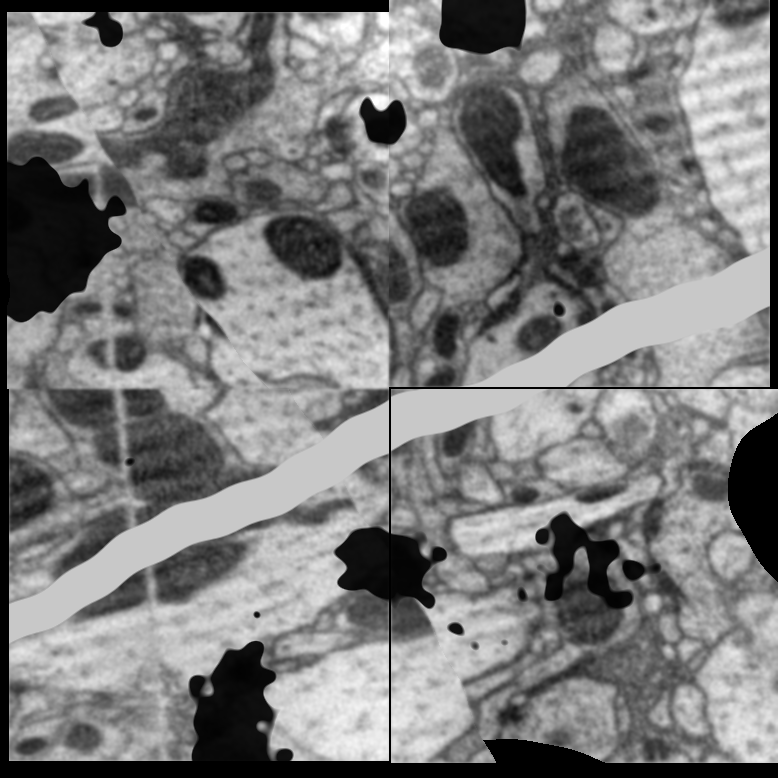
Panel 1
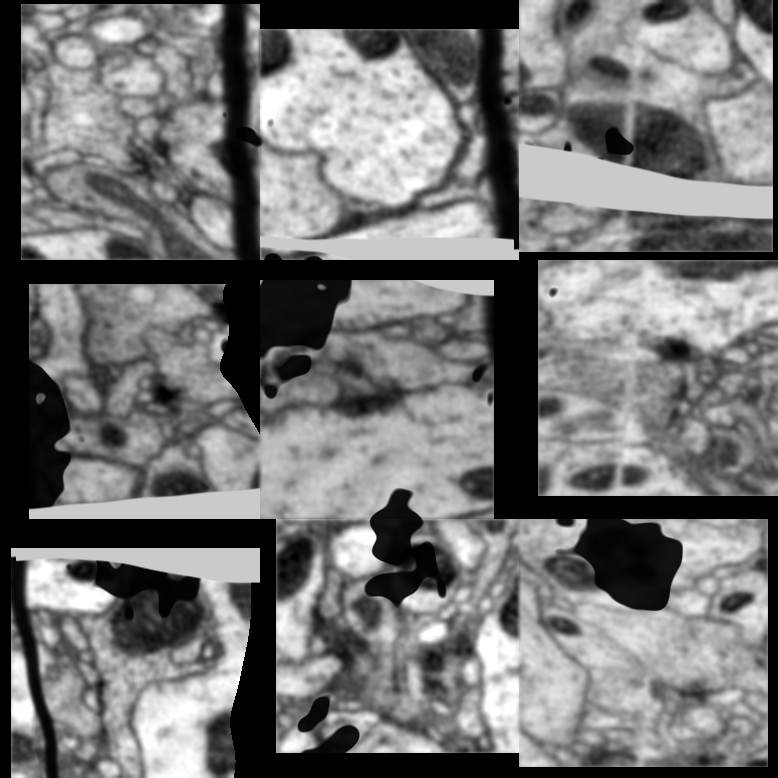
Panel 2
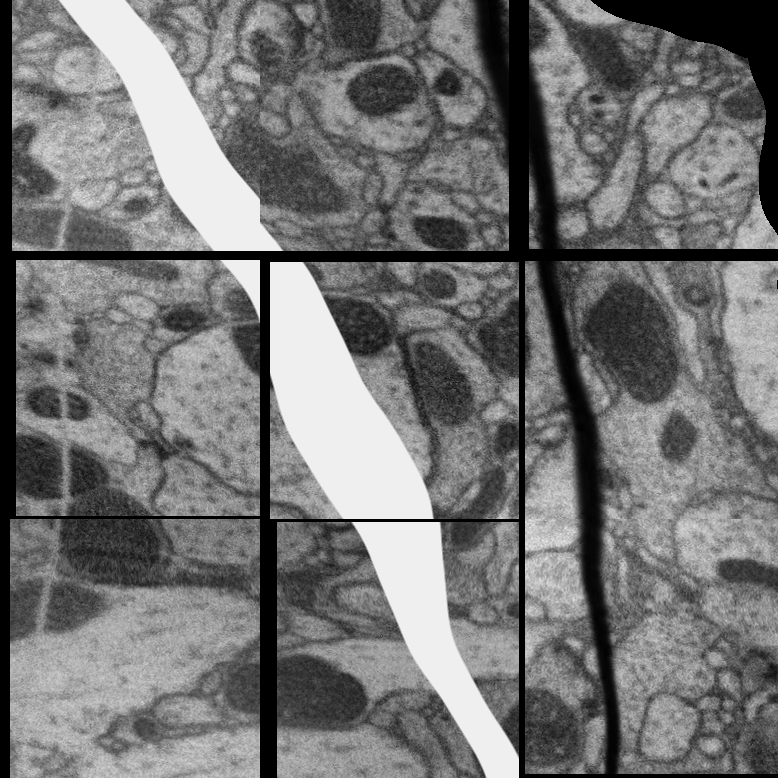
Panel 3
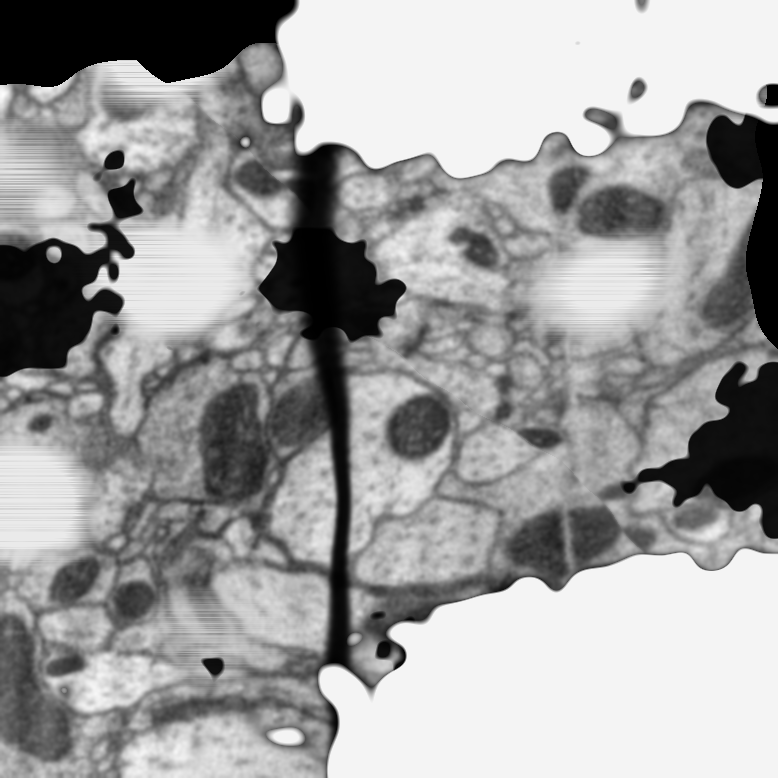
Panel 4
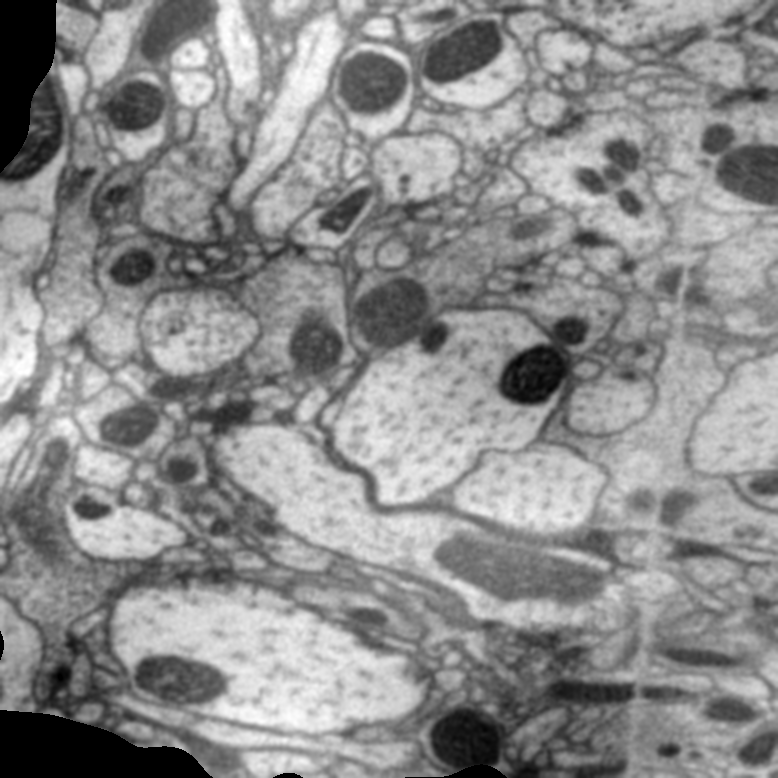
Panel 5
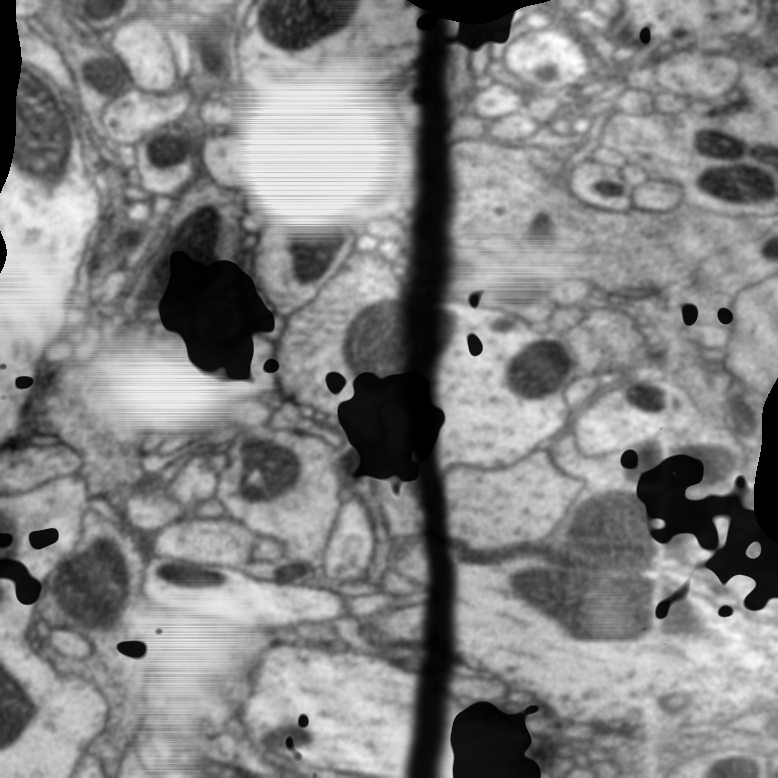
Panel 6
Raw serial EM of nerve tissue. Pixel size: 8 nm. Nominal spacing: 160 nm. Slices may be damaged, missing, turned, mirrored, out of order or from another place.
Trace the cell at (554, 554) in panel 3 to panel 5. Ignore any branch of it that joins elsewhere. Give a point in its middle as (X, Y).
(92, 465)

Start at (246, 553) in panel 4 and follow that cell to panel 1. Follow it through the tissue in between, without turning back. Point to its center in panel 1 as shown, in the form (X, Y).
(477, 485)

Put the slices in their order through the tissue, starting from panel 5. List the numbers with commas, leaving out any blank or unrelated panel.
5, 4, 2, 6, 1, 3

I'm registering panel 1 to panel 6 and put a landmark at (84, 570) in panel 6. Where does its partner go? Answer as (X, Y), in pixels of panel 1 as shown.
(724, 472)

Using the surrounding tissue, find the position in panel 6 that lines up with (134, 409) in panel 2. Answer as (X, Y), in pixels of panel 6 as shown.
(153, 460)

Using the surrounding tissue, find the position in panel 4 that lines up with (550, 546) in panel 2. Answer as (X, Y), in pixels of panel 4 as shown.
(658, 185)

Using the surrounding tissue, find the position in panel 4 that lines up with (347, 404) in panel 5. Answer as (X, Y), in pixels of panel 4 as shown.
(274, 506)

